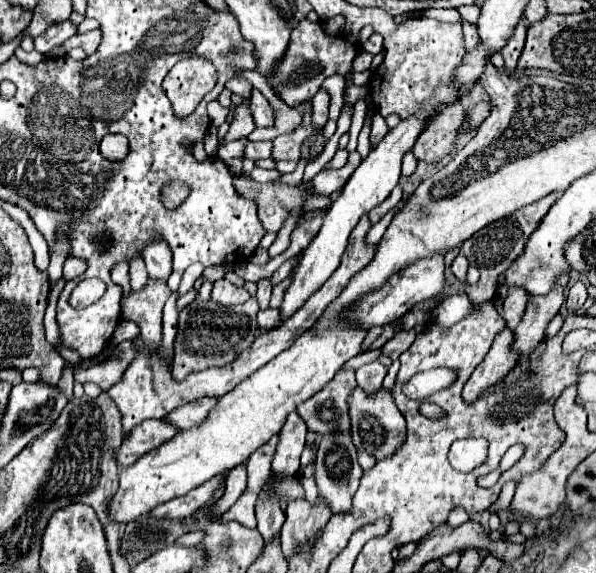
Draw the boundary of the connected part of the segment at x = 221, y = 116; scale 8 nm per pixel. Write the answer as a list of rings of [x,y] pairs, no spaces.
[[[214,100],[214,102],[210,102],[208,104],[208,118],[210,118],[210,122],[212,122],[212,126],[214,128],[218,128],[220,124],[224,124],[224,120],[226,120],[226,116],[228,116],[228,108],[224,108],[224,106],[220,106],[220,102],[218,100]]]

